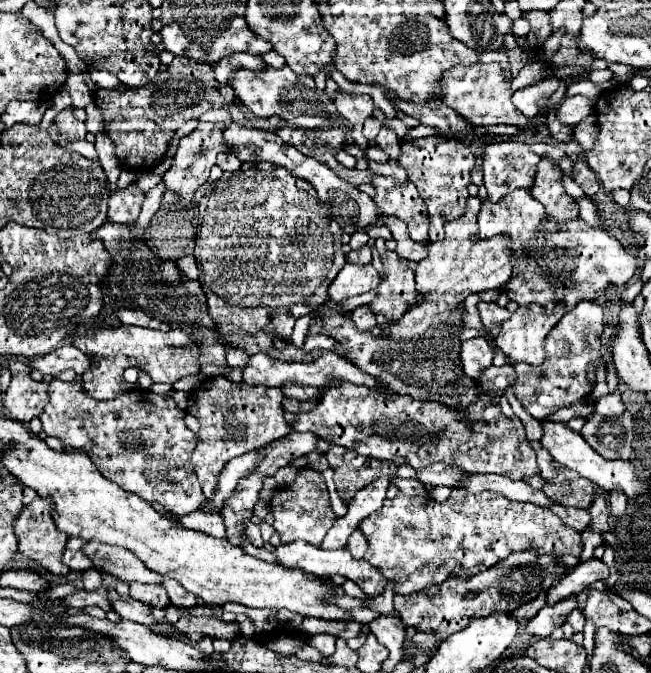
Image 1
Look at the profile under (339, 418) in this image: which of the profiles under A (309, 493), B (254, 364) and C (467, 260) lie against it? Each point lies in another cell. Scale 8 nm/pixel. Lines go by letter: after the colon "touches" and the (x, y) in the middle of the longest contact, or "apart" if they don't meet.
A: apart
B: touches (360, 384)
C: touches (421, 400)

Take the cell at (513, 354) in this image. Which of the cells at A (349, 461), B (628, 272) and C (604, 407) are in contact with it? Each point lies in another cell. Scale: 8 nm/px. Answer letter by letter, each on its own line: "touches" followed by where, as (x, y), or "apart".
A: apart
B: touches (543, 307)
C: apart

